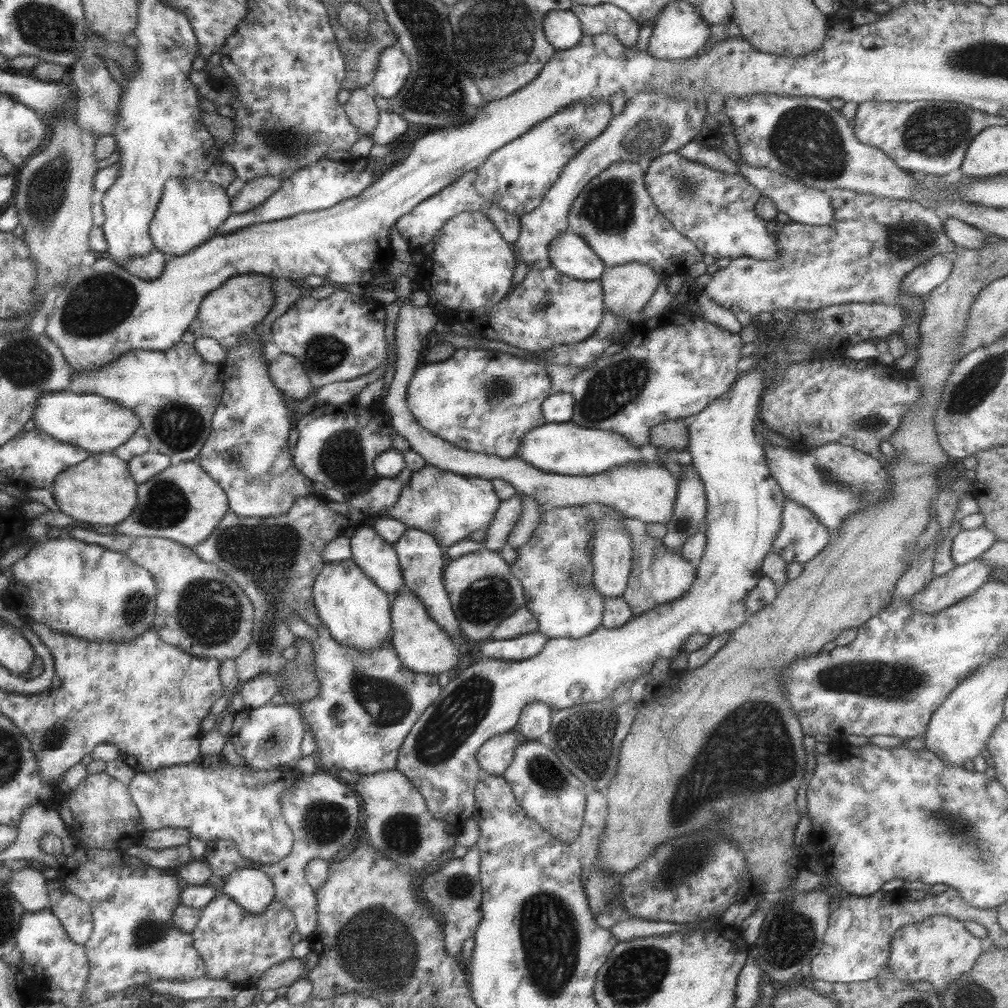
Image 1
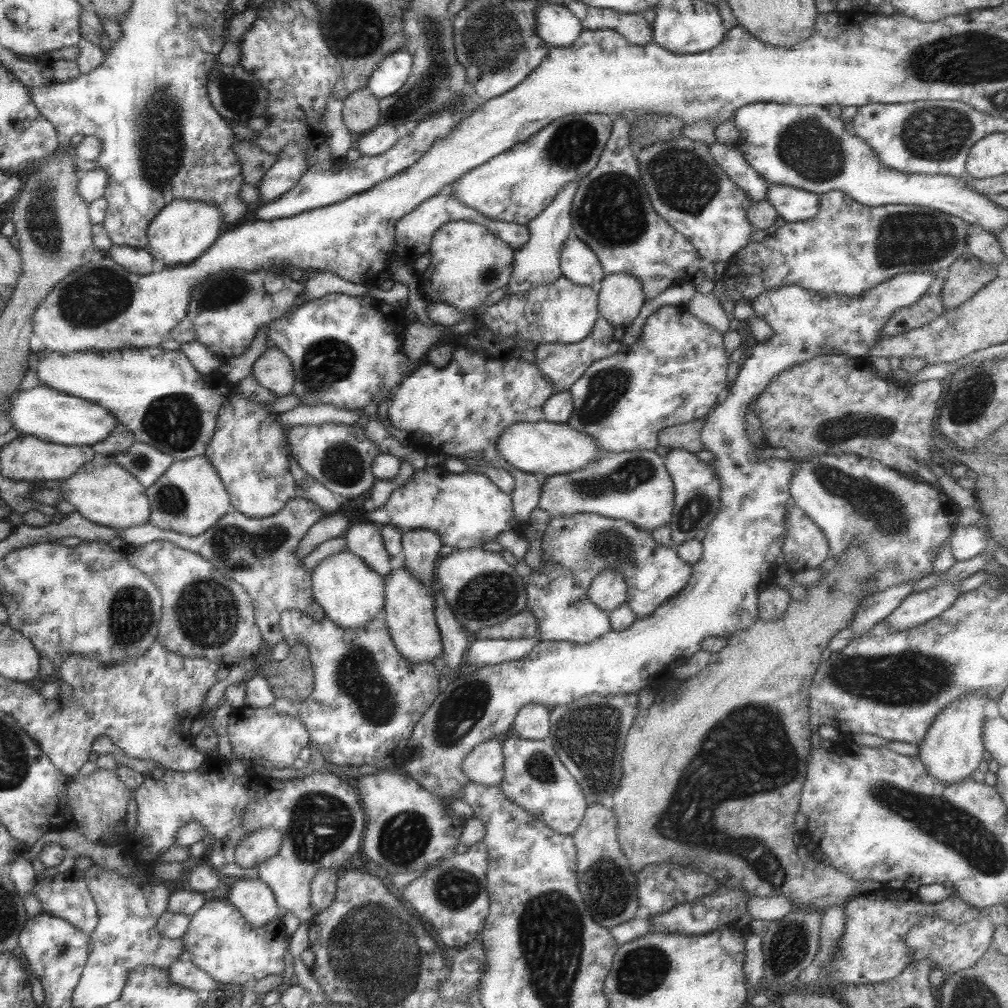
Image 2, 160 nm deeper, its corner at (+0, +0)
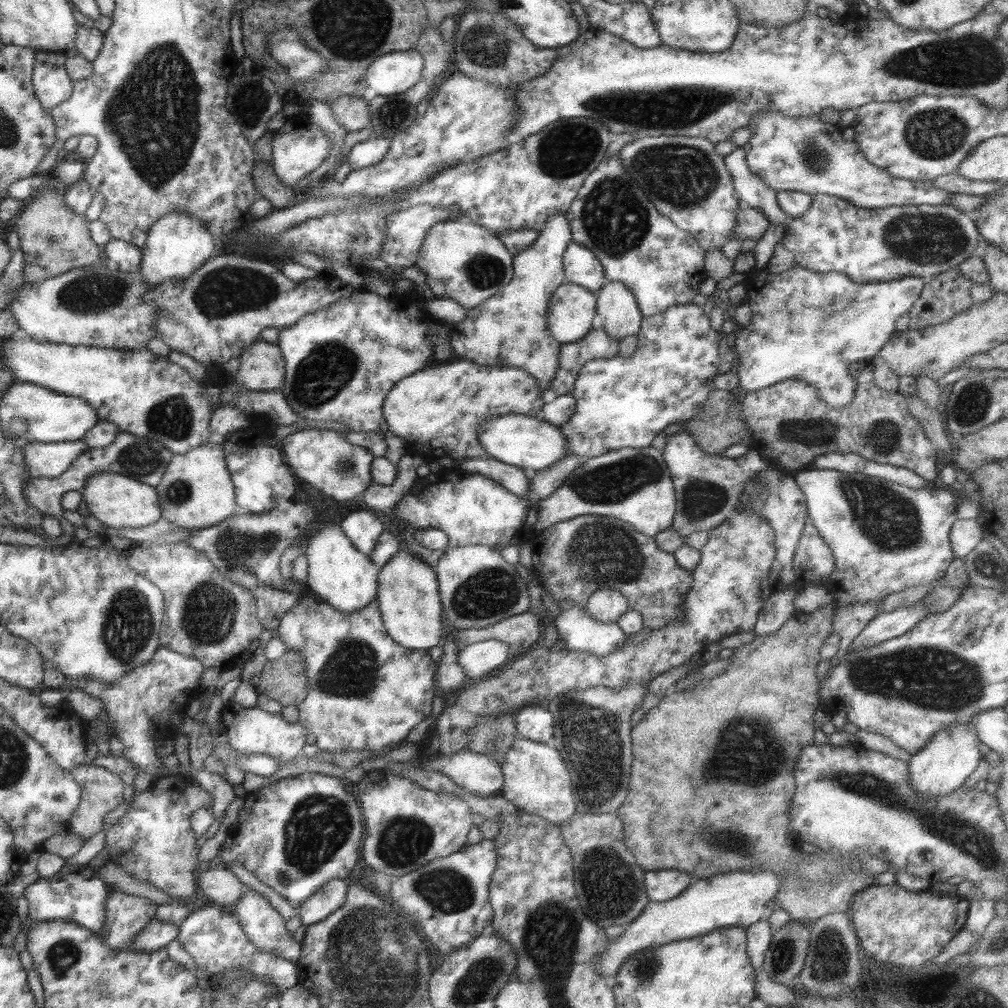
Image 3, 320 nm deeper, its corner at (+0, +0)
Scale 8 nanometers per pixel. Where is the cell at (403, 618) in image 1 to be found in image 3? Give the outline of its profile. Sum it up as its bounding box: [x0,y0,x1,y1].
[375,551,443,650]

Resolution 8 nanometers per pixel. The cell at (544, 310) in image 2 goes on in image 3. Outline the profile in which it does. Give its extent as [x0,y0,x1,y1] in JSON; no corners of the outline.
[546,284,595,346]

